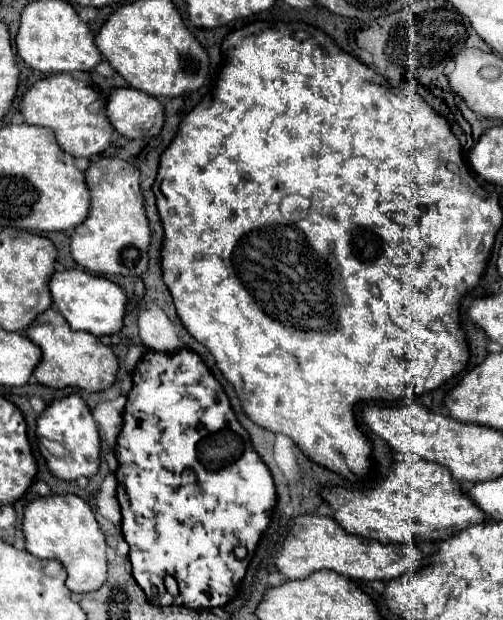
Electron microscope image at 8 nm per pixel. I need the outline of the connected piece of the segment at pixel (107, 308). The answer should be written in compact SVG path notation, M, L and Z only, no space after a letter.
M70 268L54 272L50 276L48 288L52 294L52 308L66 318L72 330L86 330L92 332L94 336L104 336L104 334L114 334L122 328L126 294L118 284L110 282L108 278L90 274L86 270Z

